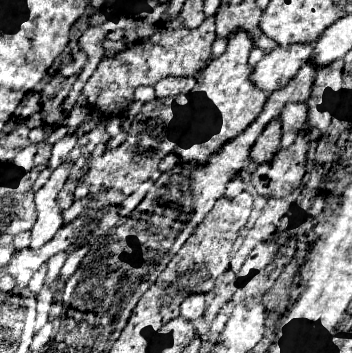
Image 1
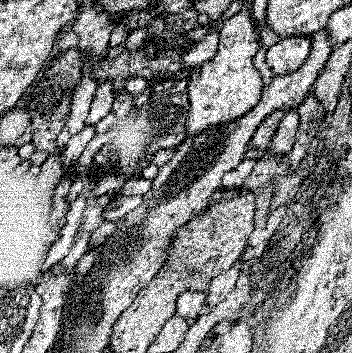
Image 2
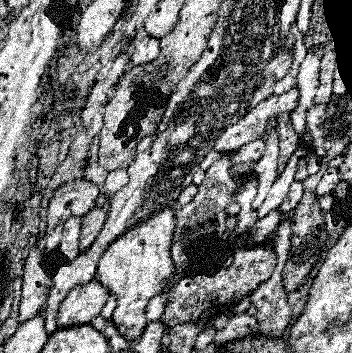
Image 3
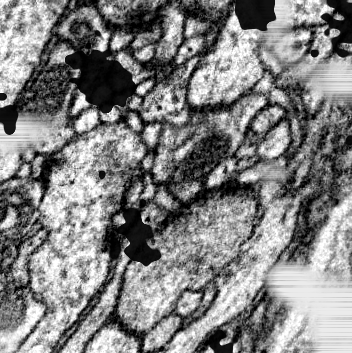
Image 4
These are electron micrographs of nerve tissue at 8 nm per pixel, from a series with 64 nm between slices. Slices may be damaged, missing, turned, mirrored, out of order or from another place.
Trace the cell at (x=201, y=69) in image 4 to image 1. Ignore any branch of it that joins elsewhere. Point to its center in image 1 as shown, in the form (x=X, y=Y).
(x=225, y=103)

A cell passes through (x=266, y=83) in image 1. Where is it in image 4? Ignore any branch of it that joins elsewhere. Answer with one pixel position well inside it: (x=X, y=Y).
(x=293, y=47)

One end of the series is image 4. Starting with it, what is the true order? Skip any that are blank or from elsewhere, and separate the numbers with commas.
4, 2, 3, 1

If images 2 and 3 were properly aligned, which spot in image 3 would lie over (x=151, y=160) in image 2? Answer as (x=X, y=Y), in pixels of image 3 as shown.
(x=203, y=190)

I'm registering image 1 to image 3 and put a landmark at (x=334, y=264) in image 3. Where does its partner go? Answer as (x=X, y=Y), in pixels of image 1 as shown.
(x=29, y=72)

